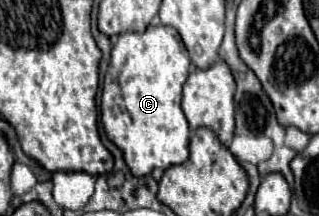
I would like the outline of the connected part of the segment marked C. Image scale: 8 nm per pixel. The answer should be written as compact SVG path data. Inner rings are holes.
M149 27L145 33L123 33L111 49L111 61L103 79L101 121L109 141L113 141L125 157L129 171L135 177L145 177L153 169L165 171L171 165L181 165L189 157L189 125L181 111L181 89L189 75L189 53L173 27ZM111 95L121 95L117 113L111 111Z

